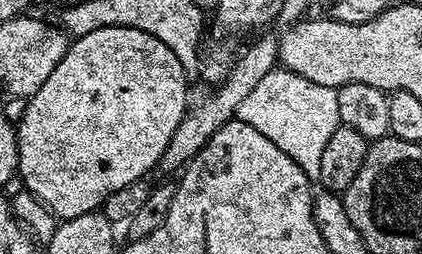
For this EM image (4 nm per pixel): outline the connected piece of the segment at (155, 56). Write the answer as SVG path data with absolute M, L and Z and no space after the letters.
M105 28L93 30L91 34L72 39L67 53L61 58L61 62L58 62L57 66L54 67L44 85L29 97L25 114L17 121L18 175L21 180L23 176L22 187L26 191L32 192L41 202L45 202L45 206L59 222L102 209L105 198L109 198L109 194L113 194L113 190L121 190L121 186L129 186L129 182L144 179L148 175L146 172L160 163L162 152L169 146L174 131L177 130L178 124L189 109L187 87L189 87L189 81L185 70L182 69L181 63L177 60L177 55L173 54L164 42L159 42L151 34L131 28Z

